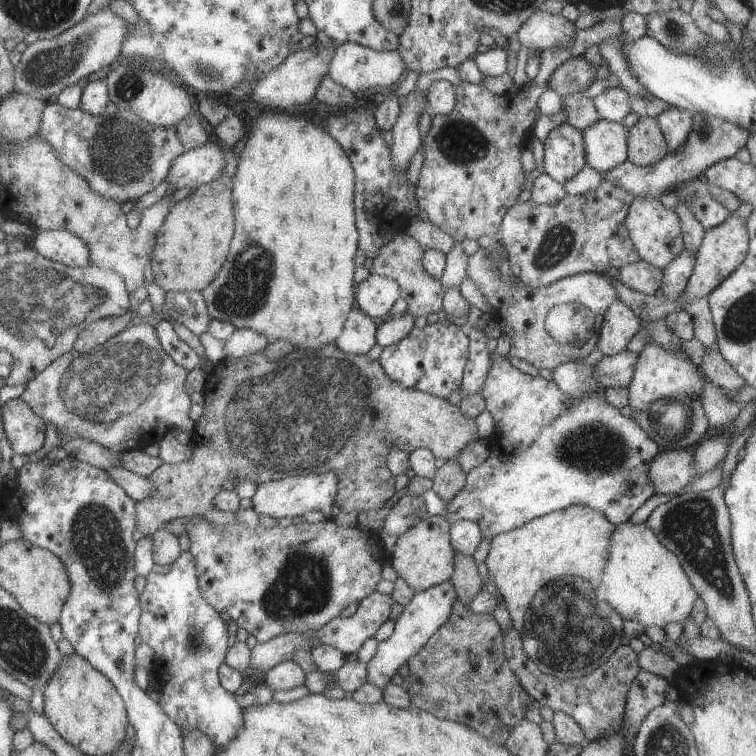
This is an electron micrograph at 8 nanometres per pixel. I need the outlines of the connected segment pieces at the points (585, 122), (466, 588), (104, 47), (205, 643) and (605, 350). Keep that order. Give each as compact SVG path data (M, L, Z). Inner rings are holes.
M571 93L562 96L562 112L565 116L563 122L569 123L573 128L582 131L591 126L600 116L595 110L591 97L585 93Z
M456 553L454 557L454 571L449 582L455 589L456 599L466 607L471 599L482 590L482 578L477 573L476 564L472 556Z
M107 6L85 16L81 22L56 37L39 39L26 45L20 60L13 67L13 91L49 102L66 86L84 81L91 72L103 66L113 65L125 36L126 24Z
M181 554L162 575L151 571L138 596L138 634L154 652L153 670L157 682L157 702L180 728L200 730L214 746L224 745L241 728L242 706L219 682L218 666L227 650L226 624L201 596L192 554Z
M619 299L605 309L600 326L595 335L595 345L604 356L614 355L625 349L630 338L641 329L633 311Z

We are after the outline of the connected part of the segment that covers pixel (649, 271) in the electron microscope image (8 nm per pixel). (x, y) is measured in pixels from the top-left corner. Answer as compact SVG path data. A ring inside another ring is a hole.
M644 260L622 266L618 271L617 279L630 289L653 295L660 288L662 270L651 266Z

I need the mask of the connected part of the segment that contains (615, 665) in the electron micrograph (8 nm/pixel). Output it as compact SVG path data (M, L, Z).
M510 626L502 634L502 641L507 664L529 698L538 702L540 706L551 708L553 712L561 711L571 715L581 727L585 741L604 737L609 731L616 731L620 727L627 689L641 669L635 652L627 645L619 645L601 666L593 669L591 674L562 681L543 674L537 668L535 660L531 660L522 649L518 630Z

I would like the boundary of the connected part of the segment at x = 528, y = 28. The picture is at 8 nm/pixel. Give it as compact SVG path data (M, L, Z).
M545 8L531 14L515 33L518 41L527 50L542 50L554 46L567 46L572 40L576 30L571 21L561 15L549 13Z

